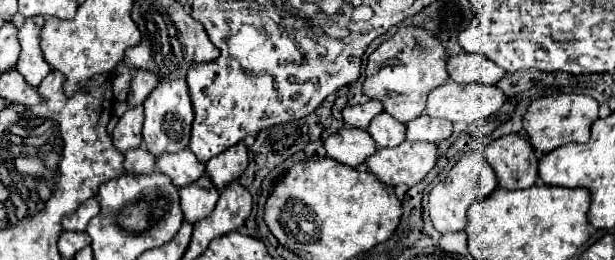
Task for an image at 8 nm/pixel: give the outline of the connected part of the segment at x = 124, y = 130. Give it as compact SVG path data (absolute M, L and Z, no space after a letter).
M133 107L129 109L119 123L115 125L113 131L113 145L119 151L127 151L127 149L135 149L143 143L143 135L141 135L141 127L143 127L143 107Z

